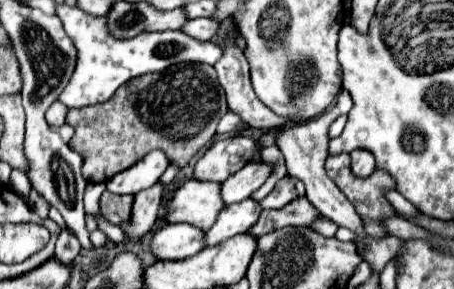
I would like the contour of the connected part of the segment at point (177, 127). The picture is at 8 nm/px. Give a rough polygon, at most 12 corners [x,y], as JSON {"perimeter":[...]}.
{"perimeter":[[211,65],[127,81],[69,109],[83,177],[151,149],[185,167],[227,109]]}

